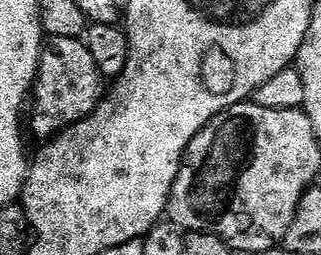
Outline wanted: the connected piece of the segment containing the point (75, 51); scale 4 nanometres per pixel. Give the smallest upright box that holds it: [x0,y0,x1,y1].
[29,38,105,140]

